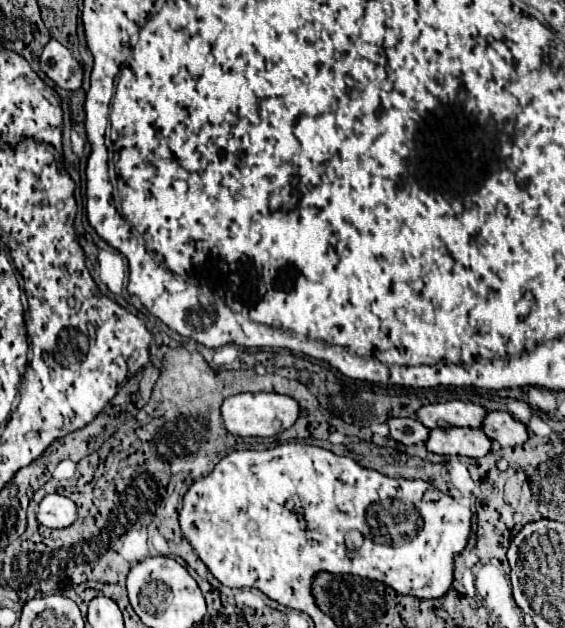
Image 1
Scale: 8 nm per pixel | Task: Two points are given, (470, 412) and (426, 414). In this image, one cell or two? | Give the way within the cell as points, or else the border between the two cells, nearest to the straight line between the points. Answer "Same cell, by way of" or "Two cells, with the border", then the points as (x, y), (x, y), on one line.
Same cell, by way of (465, 417)

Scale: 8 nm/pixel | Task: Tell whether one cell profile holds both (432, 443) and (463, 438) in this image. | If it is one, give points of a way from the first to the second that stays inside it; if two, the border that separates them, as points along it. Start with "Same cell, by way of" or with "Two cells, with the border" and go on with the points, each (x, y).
Same cell, by way of (447, 441)

